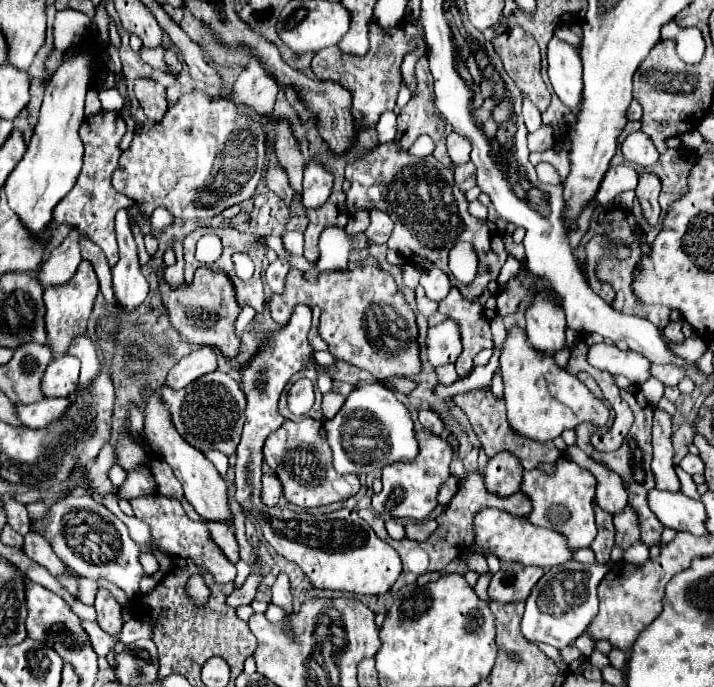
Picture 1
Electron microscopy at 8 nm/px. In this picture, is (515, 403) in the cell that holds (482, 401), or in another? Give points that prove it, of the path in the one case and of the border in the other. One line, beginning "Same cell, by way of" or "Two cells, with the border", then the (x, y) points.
Two cells, with the border (502, 399), (506, 407), (510, 428), (518, 436), (523, 436), (526, 440), (533, 440), (534, 442), (544, 443), (552, 441)

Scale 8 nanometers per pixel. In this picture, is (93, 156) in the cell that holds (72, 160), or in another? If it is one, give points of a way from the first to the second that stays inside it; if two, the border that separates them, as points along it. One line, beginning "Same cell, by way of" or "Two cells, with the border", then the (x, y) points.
Two cells, with the border (53, 221), (54, 208), (60, 203), (62, 198), (68, 195), (68, 192), (72, 191), (83, 166), (84, 145), (79, 135), (79, 129), (85, 117)

